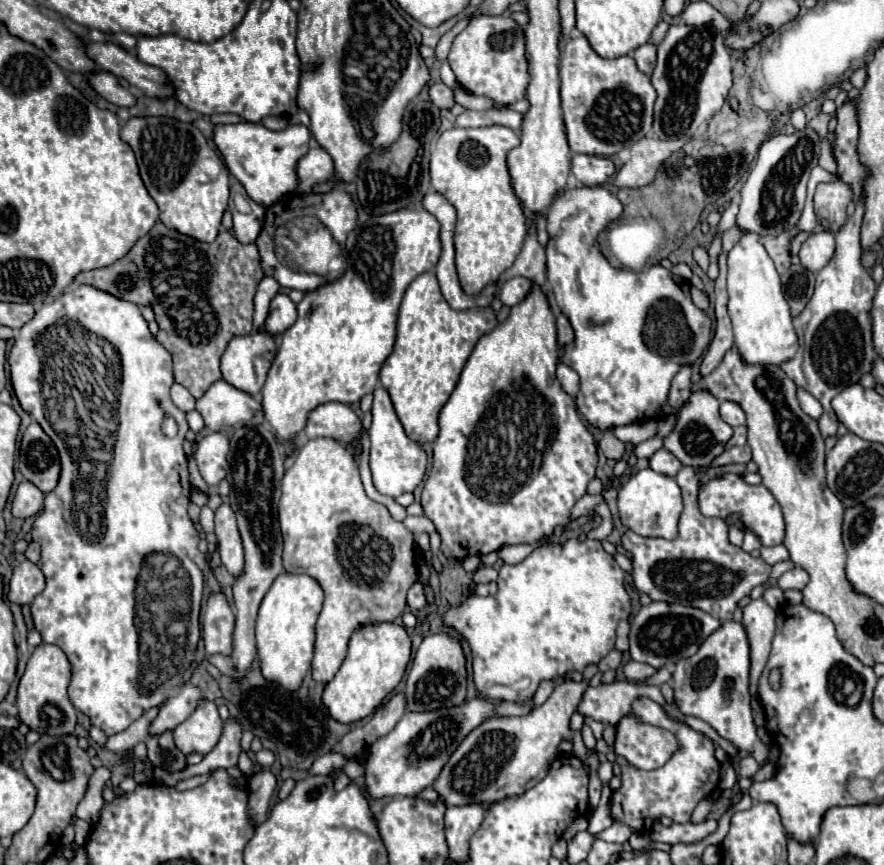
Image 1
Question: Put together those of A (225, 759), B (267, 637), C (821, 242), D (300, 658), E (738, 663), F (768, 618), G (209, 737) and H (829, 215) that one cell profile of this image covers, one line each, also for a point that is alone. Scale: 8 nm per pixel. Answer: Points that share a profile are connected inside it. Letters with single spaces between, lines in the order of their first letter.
A
B D
C
E
F
G
H

